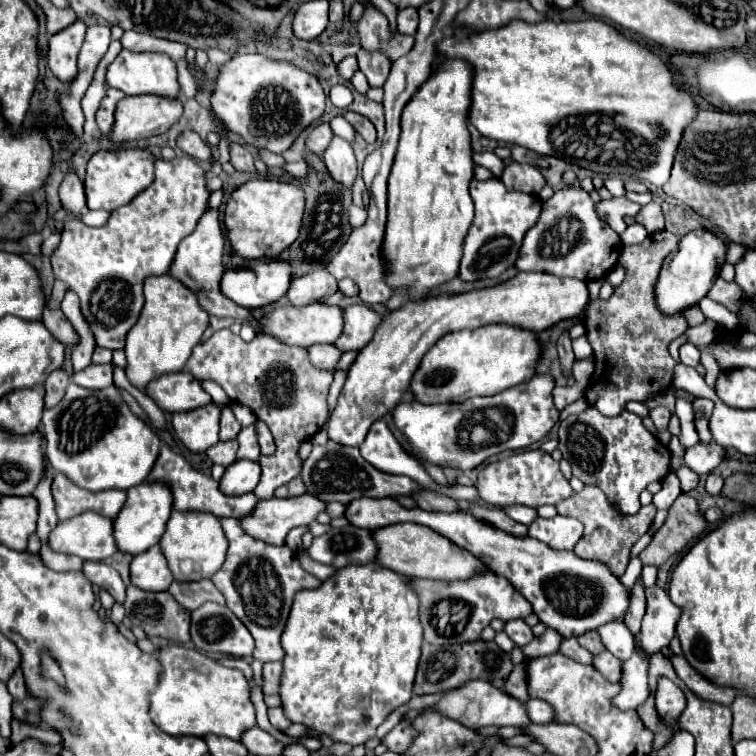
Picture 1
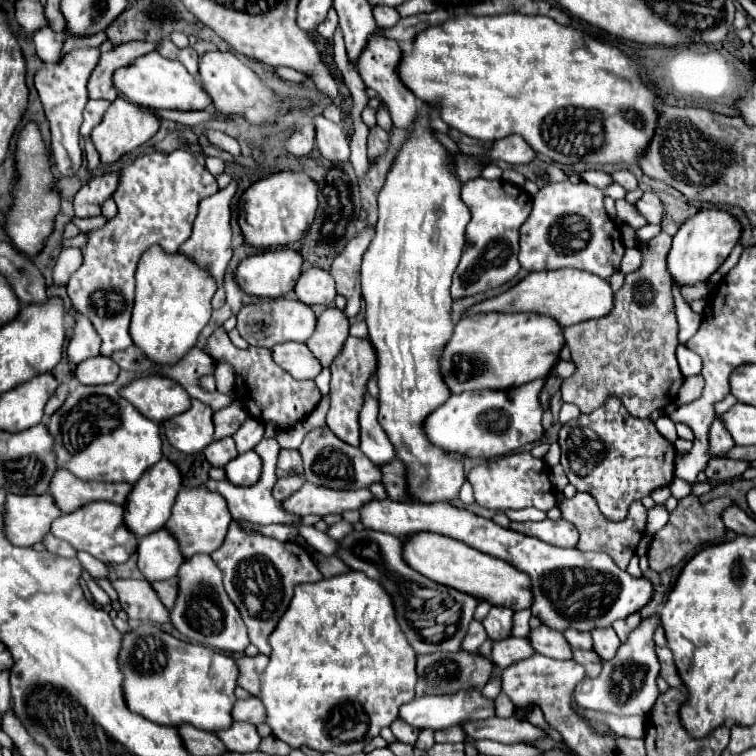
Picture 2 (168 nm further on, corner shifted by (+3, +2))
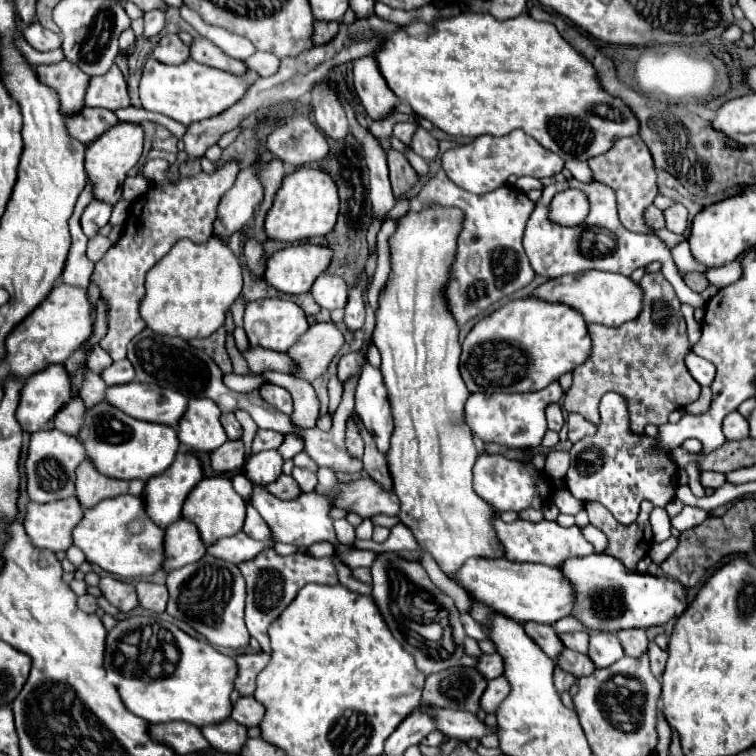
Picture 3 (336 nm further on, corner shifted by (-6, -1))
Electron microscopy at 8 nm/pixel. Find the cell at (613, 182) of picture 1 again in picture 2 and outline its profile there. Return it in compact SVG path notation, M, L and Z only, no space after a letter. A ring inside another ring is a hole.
M589 170L589 172L583 172L583 174L581 174L581 178L583 178L585 182L589 182L589 184L597 186L597 188L607 188L607 186L611 186L611 184L613 184L611 174L601 172L601 170Z

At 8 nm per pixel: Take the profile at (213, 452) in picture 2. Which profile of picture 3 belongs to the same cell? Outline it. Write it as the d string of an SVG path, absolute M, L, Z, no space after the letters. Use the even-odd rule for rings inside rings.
M226 441L222 447L210 453L212 469L216 473L232 473L234 469L240 469L244 461L244 443L238 441Z

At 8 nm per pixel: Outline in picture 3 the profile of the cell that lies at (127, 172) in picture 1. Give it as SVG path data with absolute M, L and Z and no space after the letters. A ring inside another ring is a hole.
M96 199L90 201L90 205L86 207L84 215L82 215L82 231L88 239L94 239L98 235L98 231L110 221L110 213L112 207L108 203L98 203Z

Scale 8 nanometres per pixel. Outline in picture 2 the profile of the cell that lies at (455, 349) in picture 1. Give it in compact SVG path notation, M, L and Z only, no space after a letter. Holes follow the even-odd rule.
M473 314L455 324L451 340L443 346L439 366L453 394L473 390L505 390L545 378L565 344L559 324L539 314Z

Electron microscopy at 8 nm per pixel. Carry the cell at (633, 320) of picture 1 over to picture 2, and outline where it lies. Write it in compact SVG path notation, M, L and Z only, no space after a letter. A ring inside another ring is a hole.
M661 232L659 236L647 242L639 242L643 262L637 270L625 276L623 288L615 292L613 296L611 312L603 318L585 320L563 330L565 342L571 350L571 358L577 364L577 372L571 378L563 380L563 386L561 386L563 402L571 402L579 406L583 414L589 414L601 408L609 398L619 398L631 416L649 418L651 412L663 410L667 404L677 400L677 390L683 384L683 376L675 360L675 348L679 344L677 342L677 314L675 314L675 302L671 294L673 282L665 268L665 258L667 258L669 248L671 248L671 236L665 232Z

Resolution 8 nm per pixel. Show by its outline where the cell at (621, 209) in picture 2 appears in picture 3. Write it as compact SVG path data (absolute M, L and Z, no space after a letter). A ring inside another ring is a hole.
M652 207L650 211L646 211L646 223L650 223L650 227L652 229L662 229L664 225L666 225L666 221L664 221L664 213L658 209L658 207Z

